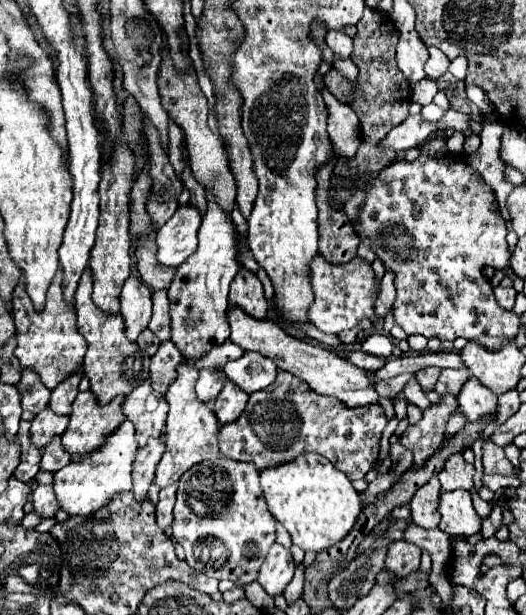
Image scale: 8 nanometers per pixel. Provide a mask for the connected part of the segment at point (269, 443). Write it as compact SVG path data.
M278 371L272 385L250 395L244 413L236 421L218 427L218 447L228 459L252 461L258 471L288 463L304 451L316 451L344 471L350 481L356 481L372 469L386 423L388 417L380 405L346 407L332 395L312 391L292 373Z

